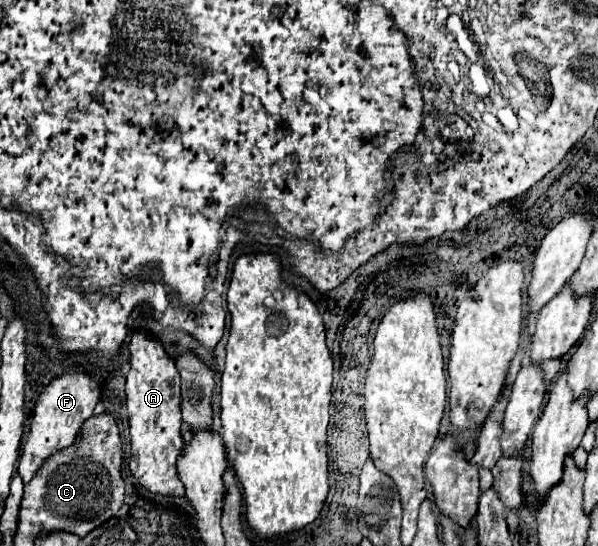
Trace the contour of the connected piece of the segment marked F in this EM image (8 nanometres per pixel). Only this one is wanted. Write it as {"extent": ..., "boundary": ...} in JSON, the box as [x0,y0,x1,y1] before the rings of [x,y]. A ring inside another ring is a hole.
{"extent":[17,372,99,484],"boundary":[[[83,372],[65,374],[61,378],[55,378],[43,390],[43,394],[39,396],[39,400],[35,404],[29,434],[27,434],[27,440],[23,444],[21,458],[19,458],[21,464],[17,468],[17,474],[21,476],[23,484],[27,484],[35,476],[37,468],[41,468],[47,458],[51,458],[59,450],[75,444],[81,424],[87,418],[91,418],[97,402],[99,402],[99,382],[93,380],[89,374],[83,374]]]}

